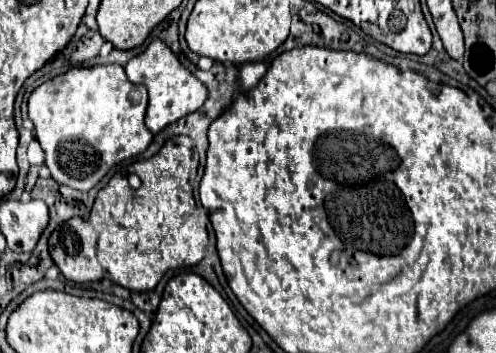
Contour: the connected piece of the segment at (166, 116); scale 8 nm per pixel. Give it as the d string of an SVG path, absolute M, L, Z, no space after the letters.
M153 39L143 53L133 57L125 65L125 71L131 83L141 83L149 91L149 107L145 115L145 125L151 133L159 133L167 125L197 111L207 99L205 85L181 65L181 61L173 55L173 51L161 39Z

